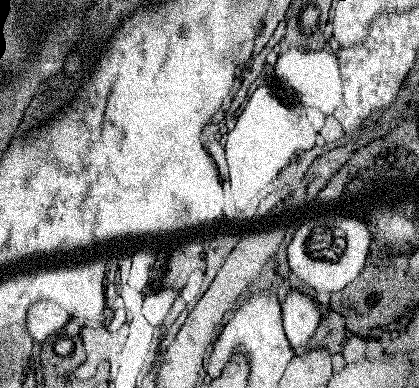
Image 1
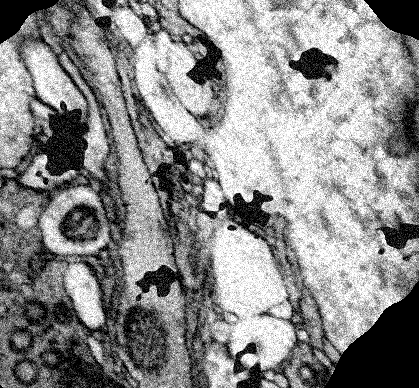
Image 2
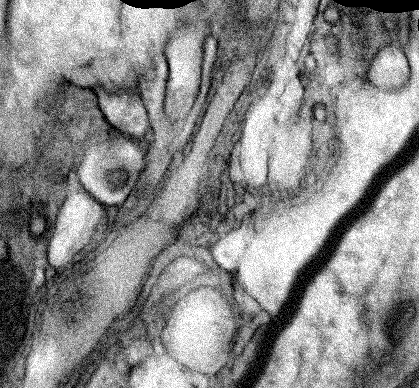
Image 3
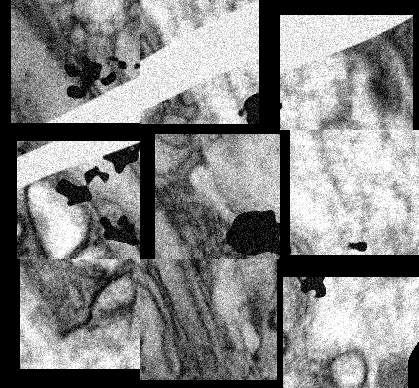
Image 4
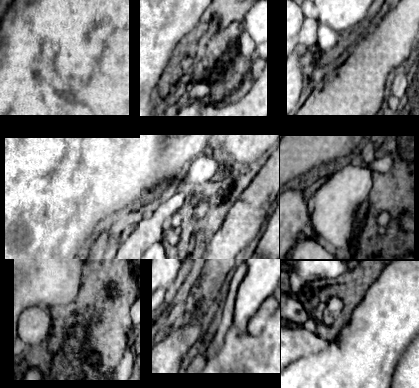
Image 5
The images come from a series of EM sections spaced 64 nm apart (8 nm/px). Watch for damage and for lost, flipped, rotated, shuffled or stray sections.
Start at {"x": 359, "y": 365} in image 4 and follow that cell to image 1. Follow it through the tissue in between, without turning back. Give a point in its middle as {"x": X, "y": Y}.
{"x": 42, "y": 319}

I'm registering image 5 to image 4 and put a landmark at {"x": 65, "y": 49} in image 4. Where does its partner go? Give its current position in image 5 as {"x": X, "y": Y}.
{"x": 324, "y": 73}

